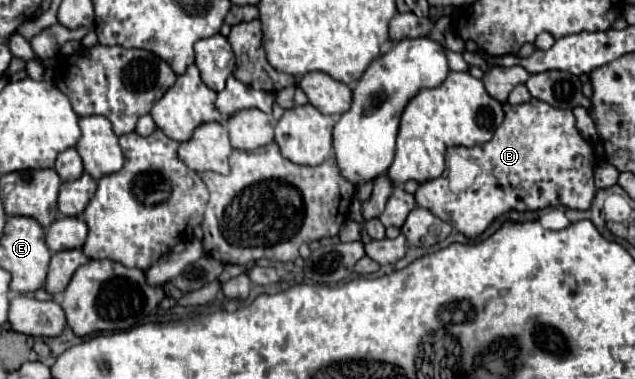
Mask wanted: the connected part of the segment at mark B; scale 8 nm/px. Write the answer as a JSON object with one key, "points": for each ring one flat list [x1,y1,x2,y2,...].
{"points":[[537,98,521,106,509,106,509,102,505,102,503,110,505,118,493,138,481,146,469,148,469,156,479,162,481,168,473,186,455,194,449,190,447,176,443,174,419,184,415,192,417,206,431,210,449,224,453,222,453,228,471,240,509,210,535,212,549,206,589,210,597,194,593,182,595,154,591,144,575,128,571,110,553,108]]}

